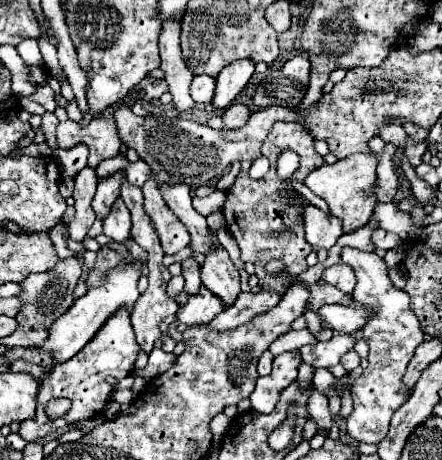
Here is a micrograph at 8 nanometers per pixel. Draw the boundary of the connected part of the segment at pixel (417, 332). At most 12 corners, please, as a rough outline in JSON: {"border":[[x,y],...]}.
{"border":[[345,246],[351,296],[371,310],[369,366],[347,432],[377,444],[409,396],[401,376],[425,340],[381,256]]}

